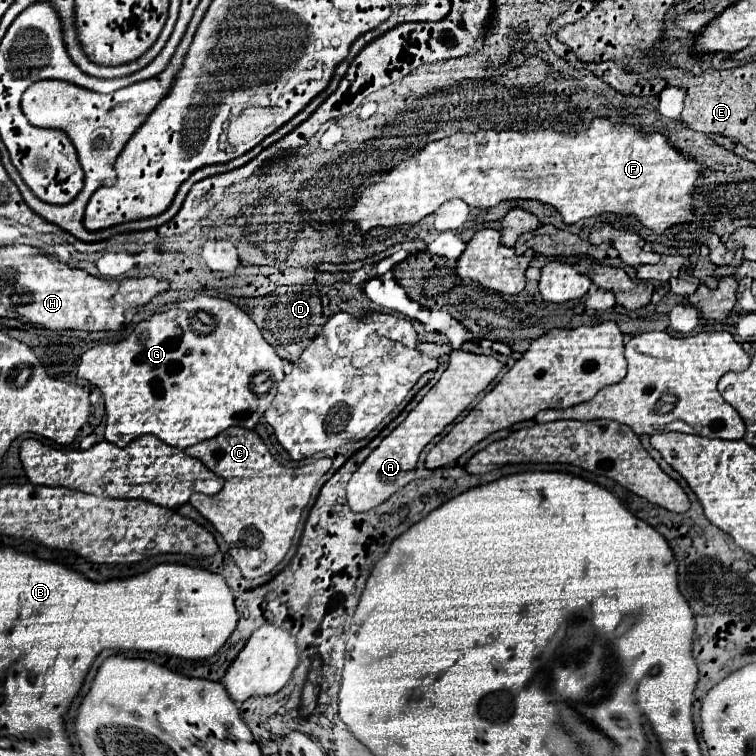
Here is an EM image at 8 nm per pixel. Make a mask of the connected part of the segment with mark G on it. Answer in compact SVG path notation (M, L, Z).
M196 295L184 303L172 305L168 311L156 313L146 321L140 321L134 331L120 343L112 343L112 345L96 345L92 349L88 349L82 357L80 357L80 365L78 365L78 377L86 379L90 383L94 383L106 401L106 441L114 443L116 447L126 447L130 441L134 441L136 437L144 435L144 433L152 433L158 439L162 439L164 443L178 447L178 449L186 449L190 445L196 445L200 441L212 439L216 437L220 431L228 429L228 427L246 427L246 429L254 429L254 425L260 421L260 417L264 415L264 411L270 407L274 395L276 395L276 387L278 383L284 379L284 361L276 355L274 347L268 345L260 333L260 329L256 327L256 323L232 301L220 299L220 297L210 297L210 295Z

